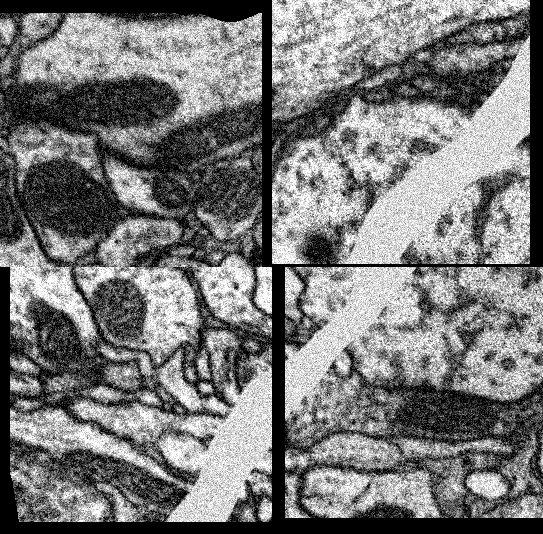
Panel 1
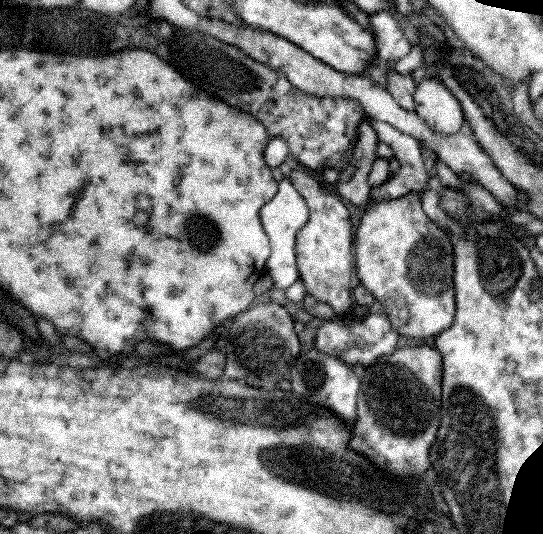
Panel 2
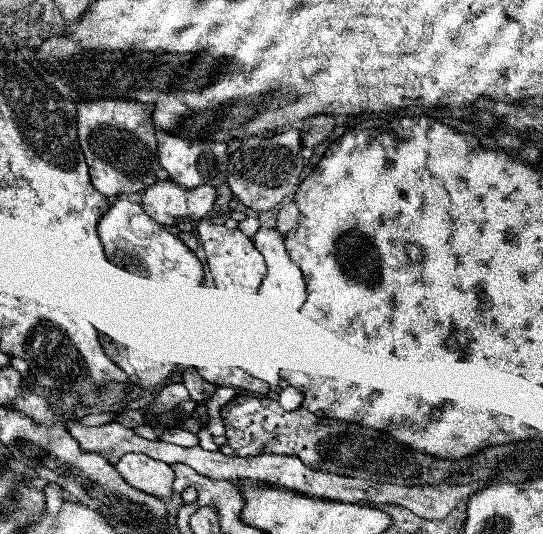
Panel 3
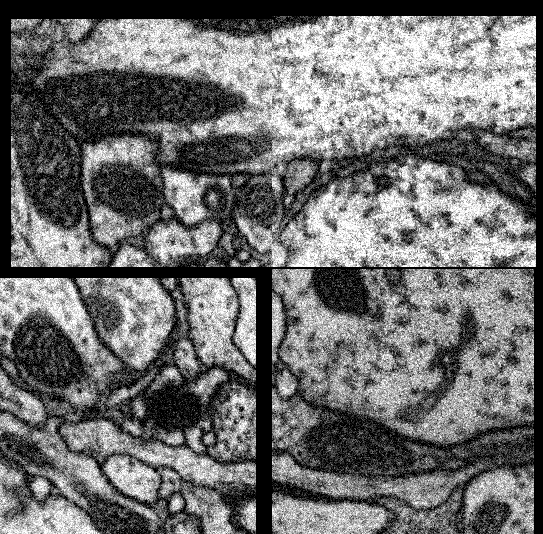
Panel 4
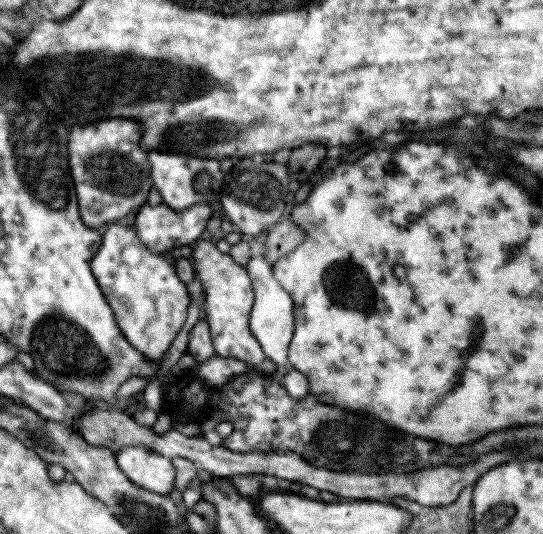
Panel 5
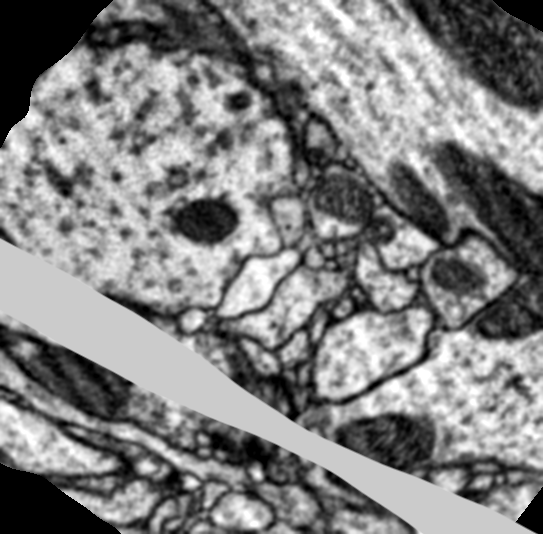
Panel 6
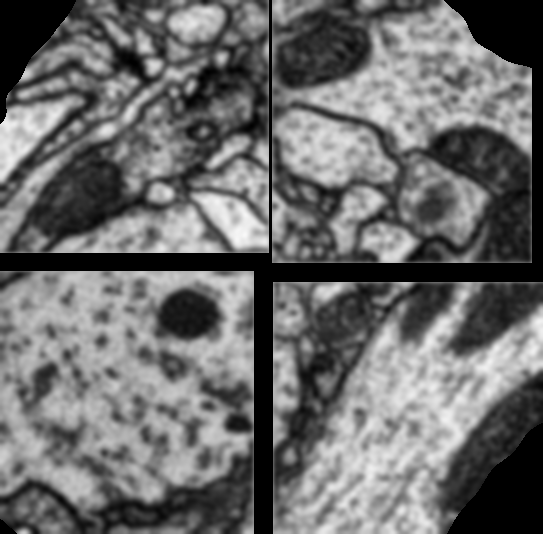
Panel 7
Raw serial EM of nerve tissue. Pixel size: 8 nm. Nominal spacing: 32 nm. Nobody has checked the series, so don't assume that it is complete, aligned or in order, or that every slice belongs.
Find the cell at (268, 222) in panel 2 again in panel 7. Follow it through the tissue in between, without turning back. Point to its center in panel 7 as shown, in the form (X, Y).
(231, 216)

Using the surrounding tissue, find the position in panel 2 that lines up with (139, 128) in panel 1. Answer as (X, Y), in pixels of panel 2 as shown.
(307, 442)

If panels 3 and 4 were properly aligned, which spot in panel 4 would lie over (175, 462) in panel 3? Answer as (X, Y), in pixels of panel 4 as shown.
(161, 464)

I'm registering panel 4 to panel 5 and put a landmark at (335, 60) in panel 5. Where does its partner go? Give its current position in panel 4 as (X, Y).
(328, 75)

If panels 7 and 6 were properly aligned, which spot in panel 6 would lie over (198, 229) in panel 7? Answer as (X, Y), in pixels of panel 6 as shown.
(218, 282)

